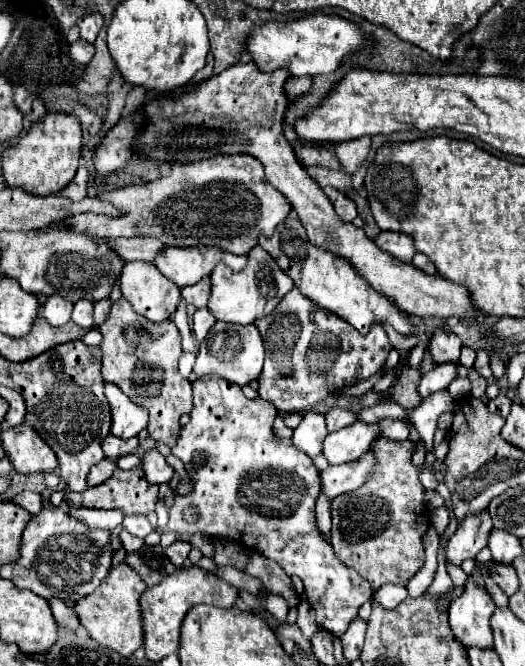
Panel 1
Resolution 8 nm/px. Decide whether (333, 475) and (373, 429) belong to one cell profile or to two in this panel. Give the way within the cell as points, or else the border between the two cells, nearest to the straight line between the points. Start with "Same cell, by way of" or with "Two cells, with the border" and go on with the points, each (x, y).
Two cells, with the border (330, 465), (355, 463), (357, 460), (360, 460), (371, 449)

